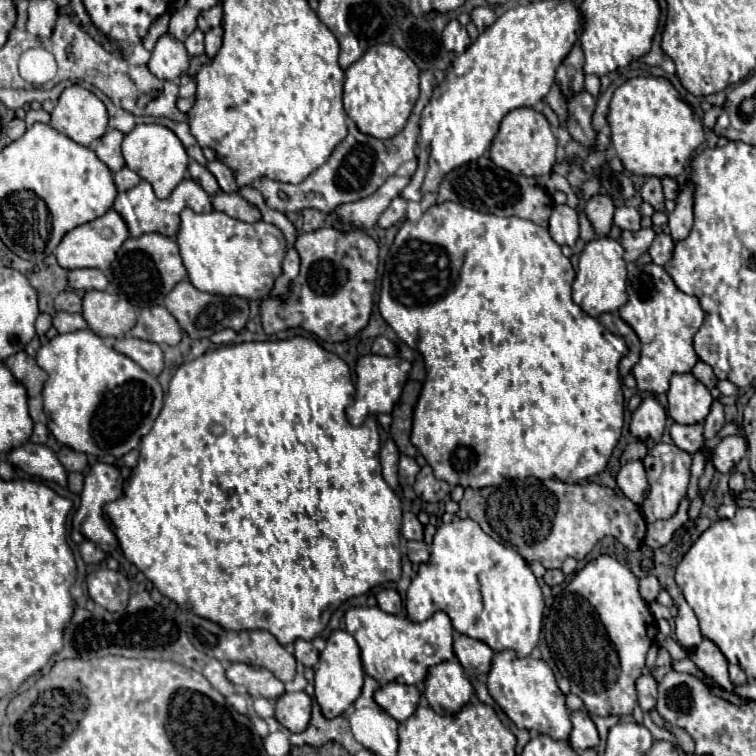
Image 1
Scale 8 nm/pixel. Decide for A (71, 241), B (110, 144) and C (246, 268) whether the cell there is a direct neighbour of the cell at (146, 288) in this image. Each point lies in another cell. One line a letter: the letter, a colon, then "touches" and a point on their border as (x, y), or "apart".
A: touches (116, 253)
B: apart
C: touches (181, 257)

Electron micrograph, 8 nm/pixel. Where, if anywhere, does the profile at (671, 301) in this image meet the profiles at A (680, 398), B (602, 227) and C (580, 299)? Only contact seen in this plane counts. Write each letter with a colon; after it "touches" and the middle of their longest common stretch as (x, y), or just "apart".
A: touches (672, 375)
B: apart
C: touches (626, 290)

